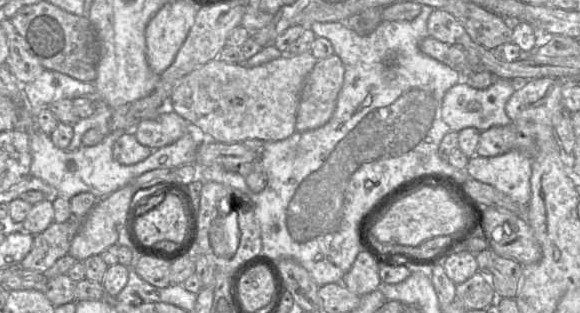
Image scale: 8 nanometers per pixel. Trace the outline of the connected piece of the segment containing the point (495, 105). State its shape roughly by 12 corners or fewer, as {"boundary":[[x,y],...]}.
{"boundary":[[518,82],[451,87],[442,119],[451,131],[485,131],[512,121],[505,105]]}

